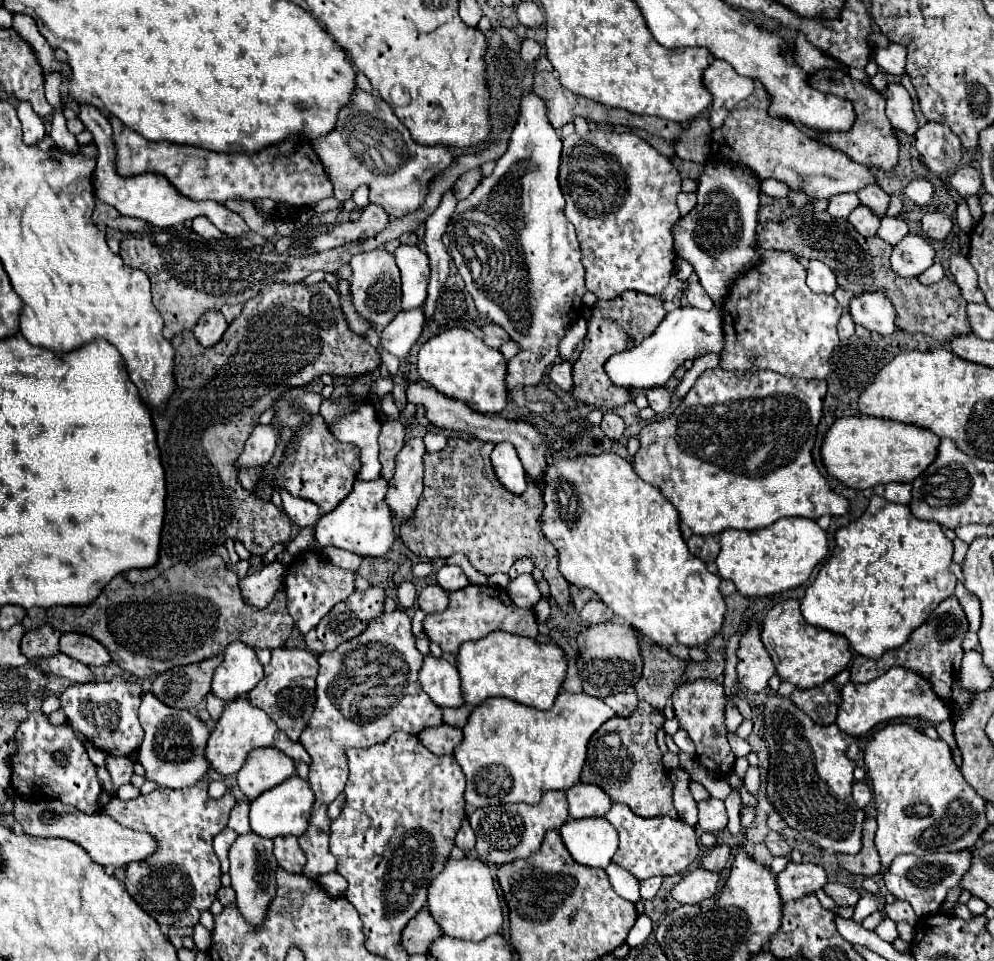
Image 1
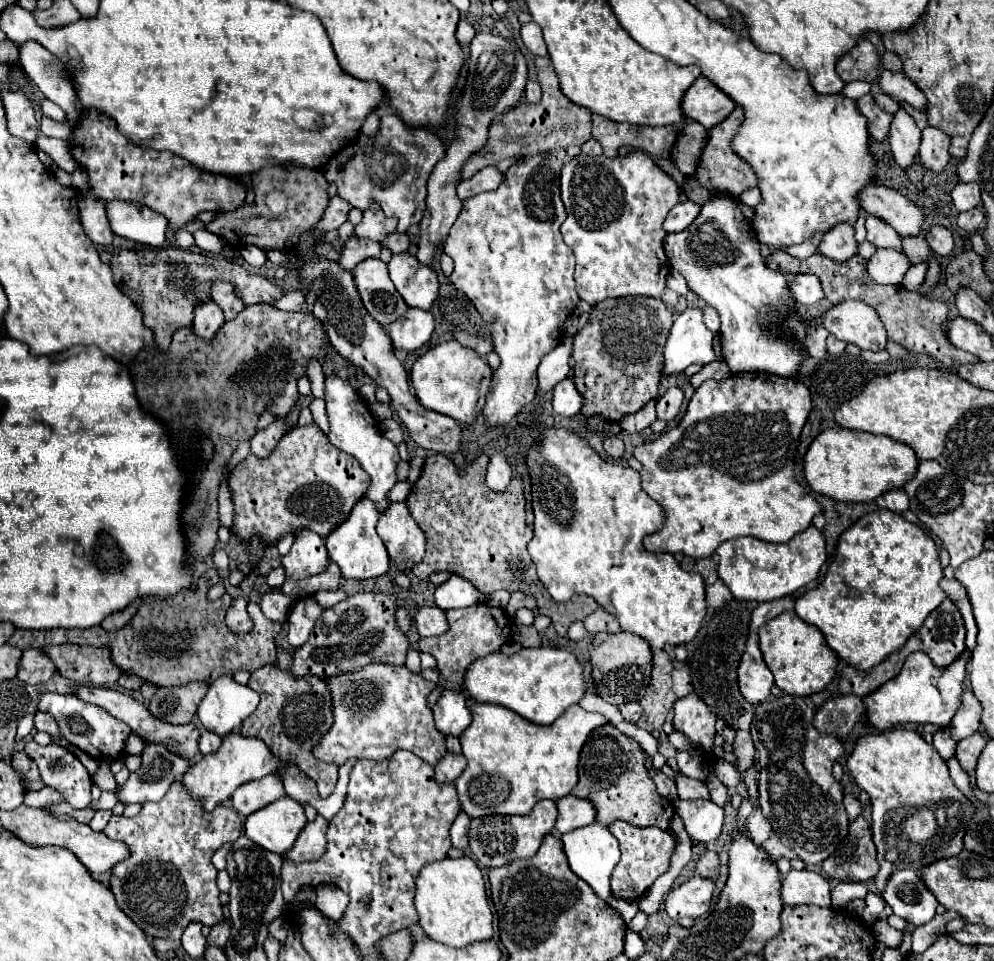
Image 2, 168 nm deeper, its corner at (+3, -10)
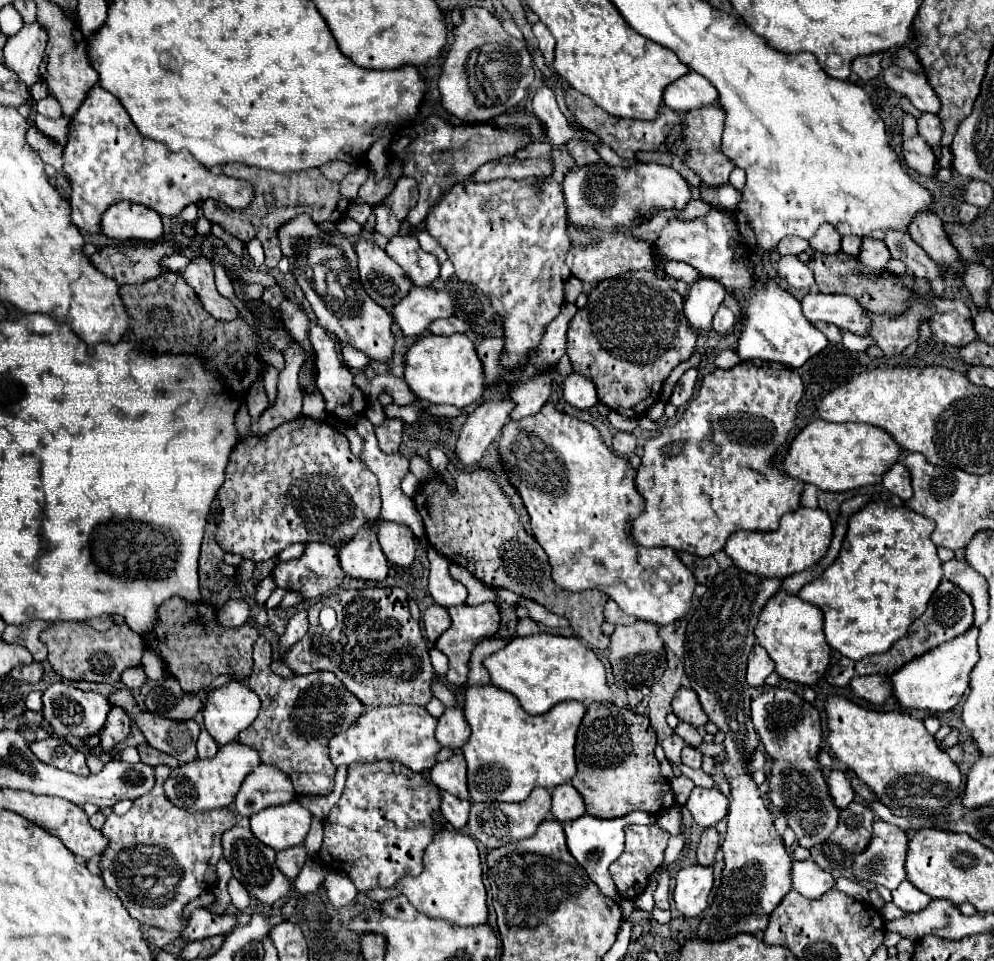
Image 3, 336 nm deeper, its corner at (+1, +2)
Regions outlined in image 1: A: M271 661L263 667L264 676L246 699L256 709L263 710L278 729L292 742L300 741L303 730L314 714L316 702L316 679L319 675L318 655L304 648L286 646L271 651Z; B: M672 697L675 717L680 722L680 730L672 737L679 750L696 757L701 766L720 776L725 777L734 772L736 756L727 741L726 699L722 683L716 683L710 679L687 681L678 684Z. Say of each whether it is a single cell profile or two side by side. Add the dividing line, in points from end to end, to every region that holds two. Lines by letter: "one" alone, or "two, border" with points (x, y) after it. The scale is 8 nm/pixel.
A: one
B: two, border (680, 729), (688, 735), (694, 744), (696, 756)

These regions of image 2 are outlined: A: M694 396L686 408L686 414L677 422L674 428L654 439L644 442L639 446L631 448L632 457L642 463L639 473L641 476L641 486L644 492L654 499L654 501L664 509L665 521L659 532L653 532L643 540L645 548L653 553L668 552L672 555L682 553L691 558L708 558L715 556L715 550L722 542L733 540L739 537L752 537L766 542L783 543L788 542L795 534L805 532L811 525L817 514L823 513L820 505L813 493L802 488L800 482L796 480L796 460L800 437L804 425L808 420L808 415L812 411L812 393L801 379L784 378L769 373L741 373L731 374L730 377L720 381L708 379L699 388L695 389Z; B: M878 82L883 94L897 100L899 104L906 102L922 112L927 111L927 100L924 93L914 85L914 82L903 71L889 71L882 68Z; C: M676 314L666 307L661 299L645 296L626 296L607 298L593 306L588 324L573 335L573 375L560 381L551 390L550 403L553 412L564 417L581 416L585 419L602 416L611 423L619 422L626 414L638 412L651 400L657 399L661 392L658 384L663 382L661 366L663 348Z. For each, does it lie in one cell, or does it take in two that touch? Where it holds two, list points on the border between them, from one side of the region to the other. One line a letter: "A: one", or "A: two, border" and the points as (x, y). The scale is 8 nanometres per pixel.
A: one
B: one
C: two, border (571, 377), (575, 389), (582, 399), (579, 415)

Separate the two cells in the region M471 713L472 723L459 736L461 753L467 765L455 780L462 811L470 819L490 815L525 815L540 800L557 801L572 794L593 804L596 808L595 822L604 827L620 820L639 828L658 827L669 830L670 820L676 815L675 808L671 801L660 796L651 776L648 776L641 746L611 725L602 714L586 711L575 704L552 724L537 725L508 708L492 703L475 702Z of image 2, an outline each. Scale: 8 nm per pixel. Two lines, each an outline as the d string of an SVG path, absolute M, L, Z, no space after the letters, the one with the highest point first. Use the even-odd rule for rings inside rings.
M475 702L471 713L472 723L459 736L461 753L464 754L467 765L455 780L462 811L470 819L490 815L525 815L540 800L557 801L571 794L579 780L579 758L586 739L596 728L611 725L602 714L586 711L579 704L567 708L557 720L547 725L534 724L508 708L492 703Z
M600 726L592 731L582 747L578 773L579 780L571 794L593 804L596 823L607 827L620 820L639 828L669 830L670 820L676 815L673 803L660 796L651 776L648 776L641 746L616 726Z

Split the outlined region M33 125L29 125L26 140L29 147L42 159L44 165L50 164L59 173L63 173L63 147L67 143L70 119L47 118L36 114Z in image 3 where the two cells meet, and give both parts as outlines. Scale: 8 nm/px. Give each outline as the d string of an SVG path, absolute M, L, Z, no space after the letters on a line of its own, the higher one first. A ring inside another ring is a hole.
M36 114L33 125L38 131L42 132L44 136L51 138L57 146L65 147L67 143L67 133L70 119L63 115L60 118L47 118L43 114Z
M29 125L26 140L29 147L40 156L44 165L50 164L59 173L63 173L63 147L57 146L51 138L44 136L34 125Z

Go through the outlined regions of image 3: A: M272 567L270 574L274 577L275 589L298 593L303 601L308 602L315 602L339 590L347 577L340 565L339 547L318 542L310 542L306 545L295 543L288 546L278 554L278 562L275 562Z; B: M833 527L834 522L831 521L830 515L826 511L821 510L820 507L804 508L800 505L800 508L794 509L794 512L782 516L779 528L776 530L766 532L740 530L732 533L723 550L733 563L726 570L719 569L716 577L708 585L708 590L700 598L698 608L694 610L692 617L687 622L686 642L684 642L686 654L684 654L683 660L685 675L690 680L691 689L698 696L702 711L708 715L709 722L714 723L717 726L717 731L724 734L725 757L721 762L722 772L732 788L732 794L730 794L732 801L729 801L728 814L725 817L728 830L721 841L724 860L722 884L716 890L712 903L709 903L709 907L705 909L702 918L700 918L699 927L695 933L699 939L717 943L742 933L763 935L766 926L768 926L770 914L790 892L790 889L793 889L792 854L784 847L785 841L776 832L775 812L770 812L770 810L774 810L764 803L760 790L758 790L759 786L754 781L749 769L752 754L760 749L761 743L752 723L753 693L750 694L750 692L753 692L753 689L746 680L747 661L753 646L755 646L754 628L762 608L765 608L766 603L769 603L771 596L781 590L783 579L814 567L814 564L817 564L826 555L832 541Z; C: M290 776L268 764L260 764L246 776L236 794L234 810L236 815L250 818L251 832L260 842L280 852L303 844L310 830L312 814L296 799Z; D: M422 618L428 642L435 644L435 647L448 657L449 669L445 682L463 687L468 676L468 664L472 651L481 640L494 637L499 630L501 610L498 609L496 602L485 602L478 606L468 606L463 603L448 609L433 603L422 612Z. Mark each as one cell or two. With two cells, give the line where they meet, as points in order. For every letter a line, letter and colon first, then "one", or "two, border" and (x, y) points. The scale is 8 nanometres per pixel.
A: two, border (305, 545), (303, 554), (299, 557), (288, 561), (278, 561)
B: two, border (733, 562), (743, 571), (748, 571), (751, 574), (782, 579)
C: two, border (295, 799), (281, 805), (265, 807), (248, 817)
D: two, border (448, 609), (451, 624), (437, 638), (435, 643)

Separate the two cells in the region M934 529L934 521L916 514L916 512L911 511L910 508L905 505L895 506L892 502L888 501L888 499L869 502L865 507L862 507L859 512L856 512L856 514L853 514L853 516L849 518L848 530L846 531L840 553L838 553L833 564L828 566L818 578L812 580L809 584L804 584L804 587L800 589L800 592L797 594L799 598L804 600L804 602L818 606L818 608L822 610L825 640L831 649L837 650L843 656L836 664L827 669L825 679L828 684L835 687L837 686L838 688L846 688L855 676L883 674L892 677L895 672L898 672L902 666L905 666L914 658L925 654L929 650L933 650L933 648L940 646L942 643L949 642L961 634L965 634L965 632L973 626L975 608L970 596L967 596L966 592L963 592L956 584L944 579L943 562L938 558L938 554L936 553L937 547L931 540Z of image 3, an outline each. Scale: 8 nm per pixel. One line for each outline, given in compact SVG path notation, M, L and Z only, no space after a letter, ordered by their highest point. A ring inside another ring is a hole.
M888 499L869 502L865 507L862 507L859 512L856 512L856 514L853 514L853 516L849 518L848 530L846 531L840 553L838 553L836 560L834 560L833 564L828 566L818 578L812 580L809 584L804 584L804 587L801 588L800 592L797 594L804 602L814 604L814 606L818 606L818 608L822 610L824 616L825 640L828 642L831 649L837 650L845 658L858 661L873 654L887 652L889 648L896 643L896 640L900 640L906 636L914 620L920 618L920 616L926 612L930 597L932 597L932 594L934 594L936 588L938 588L938 585L942 583L944 579L943 562L938 558L938 554L936 553L937 547L931 540L934 529L934 521L916 514L916 512L911 511L910 508L905 505L895 506L892 502L888 501Z
M943 579L930 597L926 612L920 618L914 620L906 636L896 640L896 643L882 654L873 654L858 661L845 657L840 658L836 664L827 669L825 679L832 686L846 688L855 676L883 674L892 677L895 672L898 672L902 666L905 666L914 658L933 650L942 643L949 642L961 634L965 634L973 626L974 614L975 608L970 596L967 596L966 592L963 592L956 584Z

